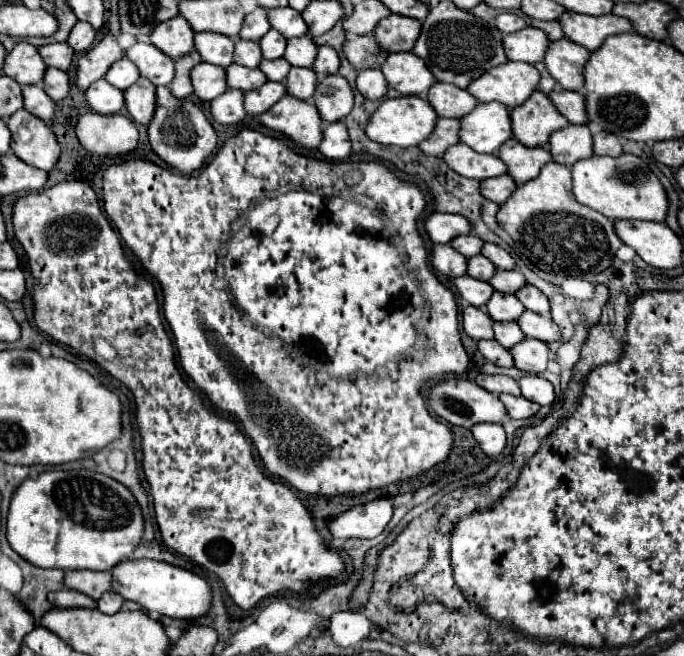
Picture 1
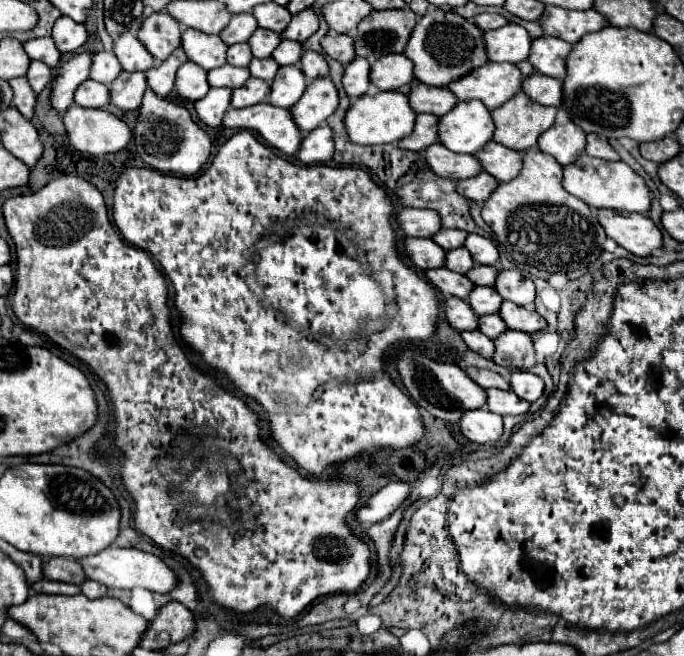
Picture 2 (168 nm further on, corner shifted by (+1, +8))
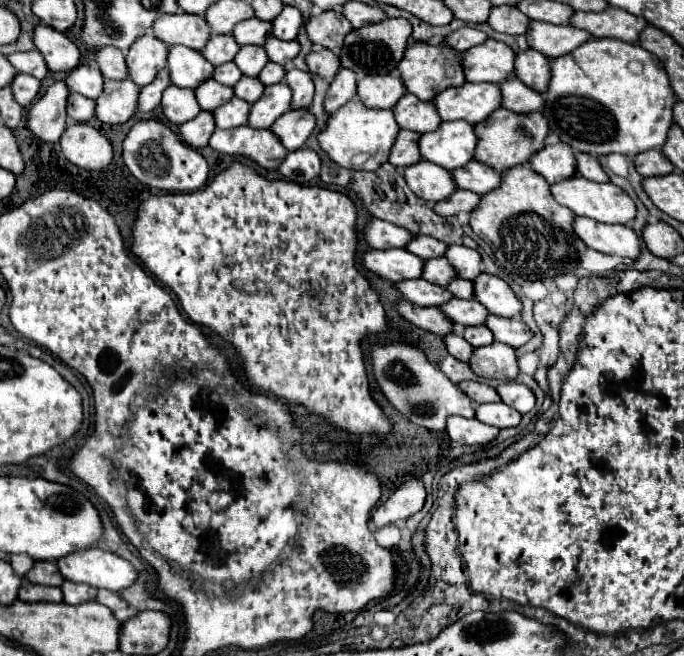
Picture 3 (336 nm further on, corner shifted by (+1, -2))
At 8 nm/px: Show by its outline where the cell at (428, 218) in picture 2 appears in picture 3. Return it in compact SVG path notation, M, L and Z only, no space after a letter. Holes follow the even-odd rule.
M372 219L370 225L364 231L364 239L368 241L368 245L372 249L392 249L392 247L406 247L412 237L416 237L414 233L410 233L408 229L382 221L382 219Z

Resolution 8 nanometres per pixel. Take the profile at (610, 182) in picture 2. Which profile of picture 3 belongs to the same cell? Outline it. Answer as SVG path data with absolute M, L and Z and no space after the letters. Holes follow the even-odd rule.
M574 175L562 183L552 185L552 195L560 205L572 209L576 215L590 217L590 219L596 219L600 223L632 225L632 221L636 217L636 205L632 201L632 197L622 187L618 187L614 183L596 183L596 181L584 179L582 175ZM604 219L614 219L614 221L604 221Z

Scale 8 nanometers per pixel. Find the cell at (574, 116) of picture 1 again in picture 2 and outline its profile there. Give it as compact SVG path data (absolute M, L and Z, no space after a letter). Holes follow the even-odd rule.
M532 73L522 81L522 93L526 93L532 101L540 105L558 107L562 99L562 83L540 73Z

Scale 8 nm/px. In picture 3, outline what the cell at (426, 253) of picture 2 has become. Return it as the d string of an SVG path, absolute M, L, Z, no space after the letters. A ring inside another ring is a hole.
M404 249L368 251L364 255L364 267L382 279L398 283L406 279L420 279L424 271L424 259Z

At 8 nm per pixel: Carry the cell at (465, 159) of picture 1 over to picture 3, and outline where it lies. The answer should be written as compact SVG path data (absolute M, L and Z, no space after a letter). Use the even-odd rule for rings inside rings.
M418 161L416 165L410 165L404 169L404 179L408 181L408 187L424 197L430 203L442 201L448 195L456 191L456 181L452 179L452 173L444 167L438 167L430 161Z

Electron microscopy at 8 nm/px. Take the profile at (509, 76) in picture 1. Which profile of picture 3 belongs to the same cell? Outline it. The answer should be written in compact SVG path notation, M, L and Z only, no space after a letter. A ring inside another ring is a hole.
M464 83L462 87L444 89L434 97L442 121L468 119L472 125L488 119L502 105L500 101L498 83Z

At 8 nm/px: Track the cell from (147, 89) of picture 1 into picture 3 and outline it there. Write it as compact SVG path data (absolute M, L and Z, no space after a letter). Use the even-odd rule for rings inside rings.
M132 79L106 81L104 93L96 99L96 117L108 125L126 123L138 109L140 87Z

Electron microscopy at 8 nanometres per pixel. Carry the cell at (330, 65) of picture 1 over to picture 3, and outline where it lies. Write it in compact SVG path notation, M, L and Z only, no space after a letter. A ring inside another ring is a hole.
M294 65L286 67L286 79L284 79L294 97L292 97L292 107L308 107L314 99L314 81L312 81L312 73L308 71L300 71Z

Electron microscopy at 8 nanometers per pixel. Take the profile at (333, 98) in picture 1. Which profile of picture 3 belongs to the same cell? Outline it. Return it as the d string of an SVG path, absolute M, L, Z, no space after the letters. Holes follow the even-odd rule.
M290 109L280 119L276 119L270 129L280 137L286 149L296 151L304 147L314 127L316 127L316 117L310 113L310 109Z

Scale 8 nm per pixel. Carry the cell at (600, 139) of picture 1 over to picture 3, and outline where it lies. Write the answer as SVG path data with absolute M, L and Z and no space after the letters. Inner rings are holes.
M576 153L576 165L578 165L578 173L584 175L586 179L604 183L608 181L608 175L604 171L604 167L598 163L596 157L588 155L588 153Z

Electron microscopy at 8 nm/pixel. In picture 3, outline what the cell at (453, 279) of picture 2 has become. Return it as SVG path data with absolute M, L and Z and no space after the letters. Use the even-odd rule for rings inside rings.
M424 279L400 281L400 283L396 283L396 287L398 287L398 291L402 291L402 295L410 303L422 305L422 307L440 307L452 299L452 293L446 287L434 285Z

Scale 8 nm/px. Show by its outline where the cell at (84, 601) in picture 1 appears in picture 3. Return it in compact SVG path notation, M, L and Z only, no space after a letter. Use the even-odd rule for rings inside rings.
M28 581L22 583L20 587L20 601L28 601L28 603L36 603L36 601L50 601L50 603L60 603L62 599L62 589L56 587L44 587L44 585L32 585Z

